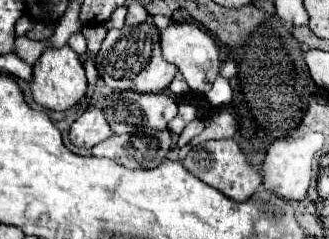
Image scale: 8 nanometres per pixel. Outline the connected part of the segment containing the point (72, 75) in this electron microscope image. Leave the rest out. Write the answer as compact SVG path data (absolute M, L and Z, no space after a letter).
M64 45L60 49L46 49L38 63L34 63L34 73L32 73L32 99L42 105L48 107L52 111L66 111L70 107L74 107L86 93L86 75L84 75L84 67L78 59L78 55L72 51L70 45Z

